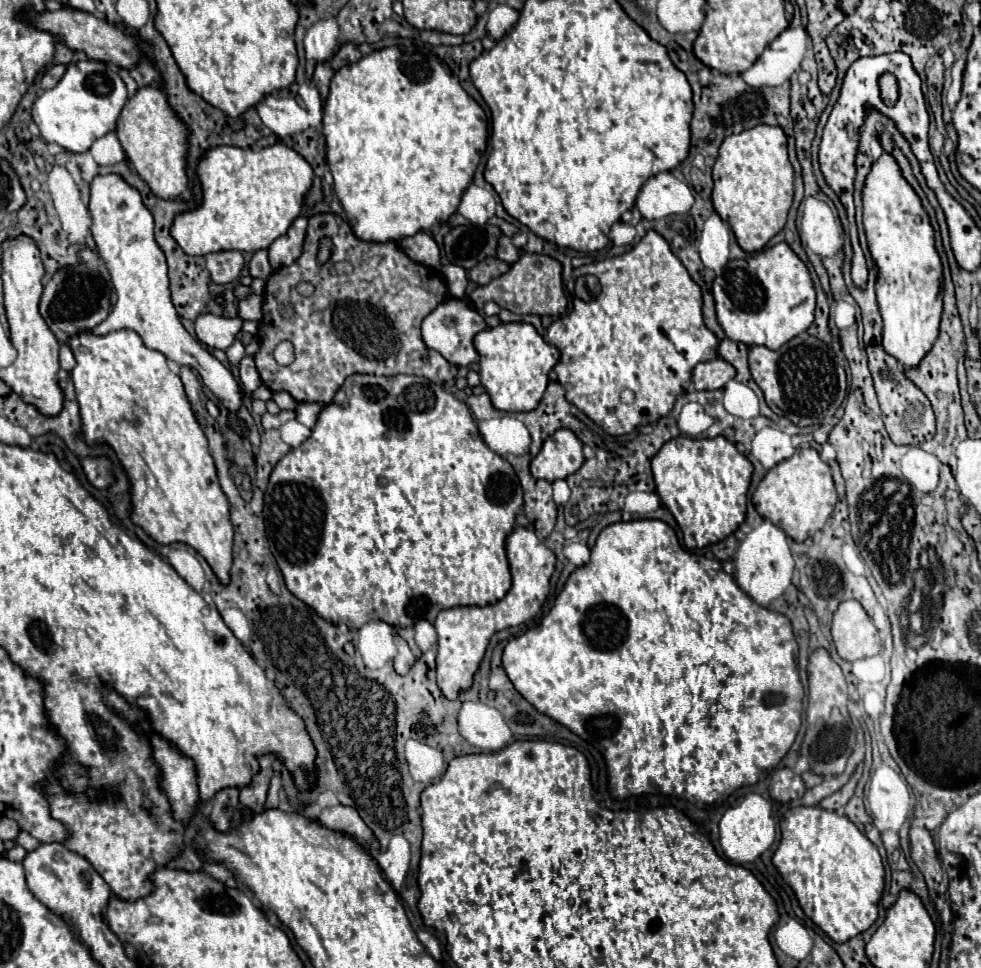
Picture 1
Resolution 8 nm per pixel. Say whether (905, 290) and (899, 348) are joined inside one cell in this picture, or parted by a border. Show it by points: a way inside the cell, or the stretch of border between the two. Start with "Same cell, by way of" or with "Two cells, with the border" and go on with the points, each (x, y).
Same cell, by way of (895, 319)

